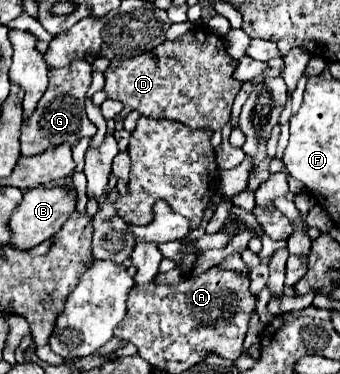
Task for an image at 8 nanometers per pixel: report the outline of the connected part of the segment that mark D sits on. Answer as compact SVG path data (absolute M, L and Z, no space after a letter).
M192 28L172 42L158 48L120 60L116 70L106 70L104 92L110 100L138 110L142 116L178 120L194 130L222 130L232 112L232 102L242 88L234 78L238 60L224 46L224 40L208 28Z

